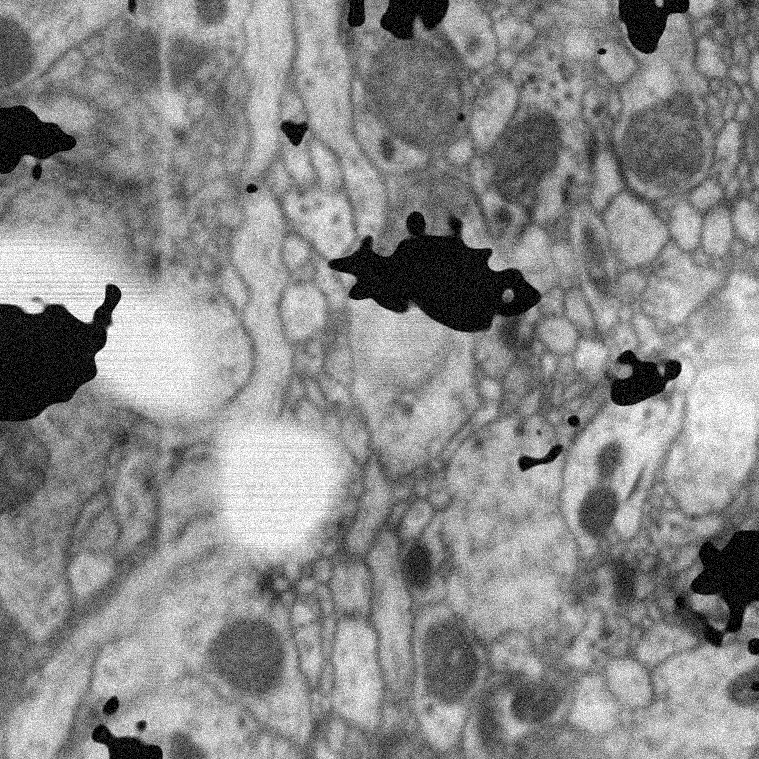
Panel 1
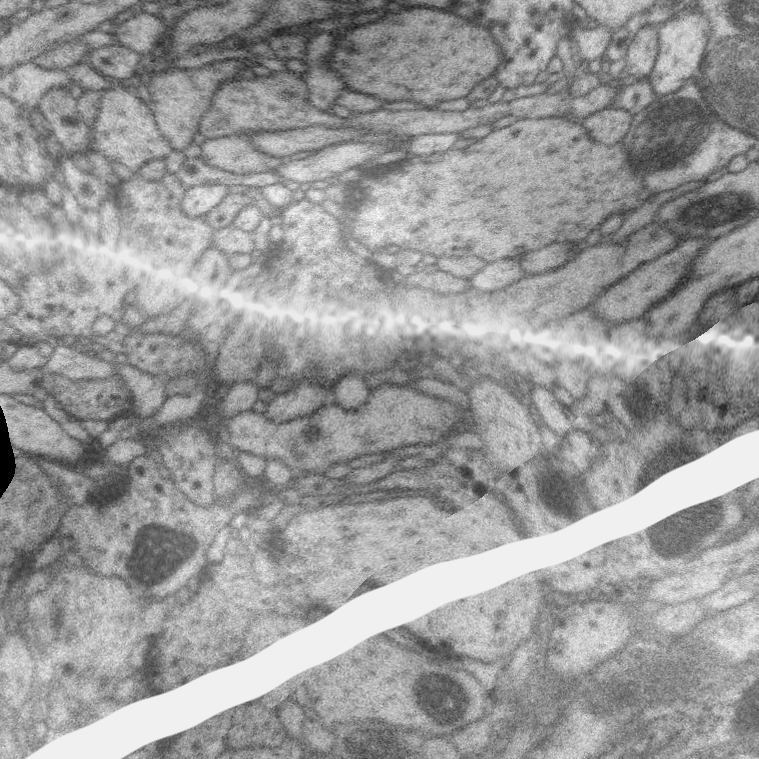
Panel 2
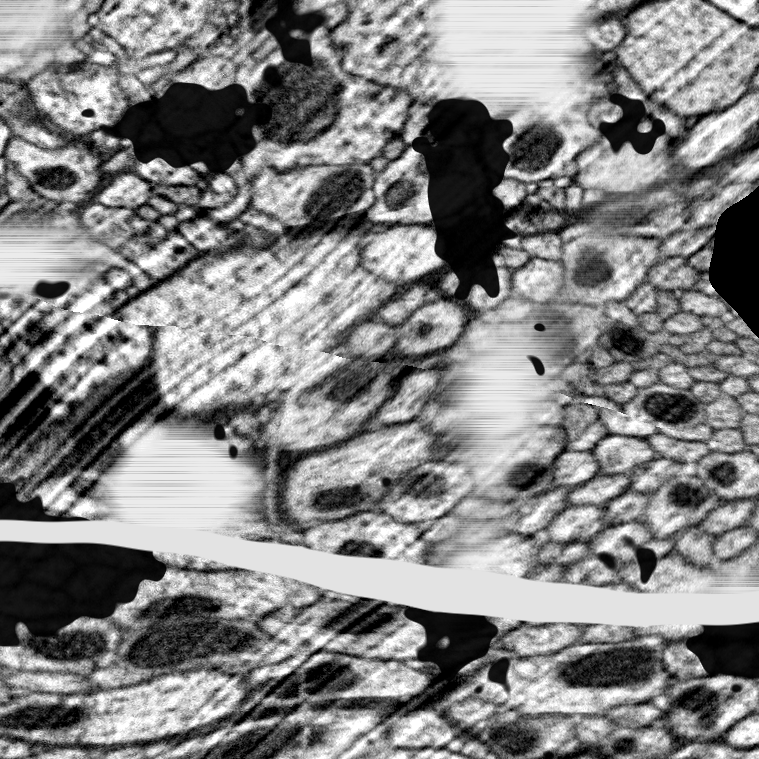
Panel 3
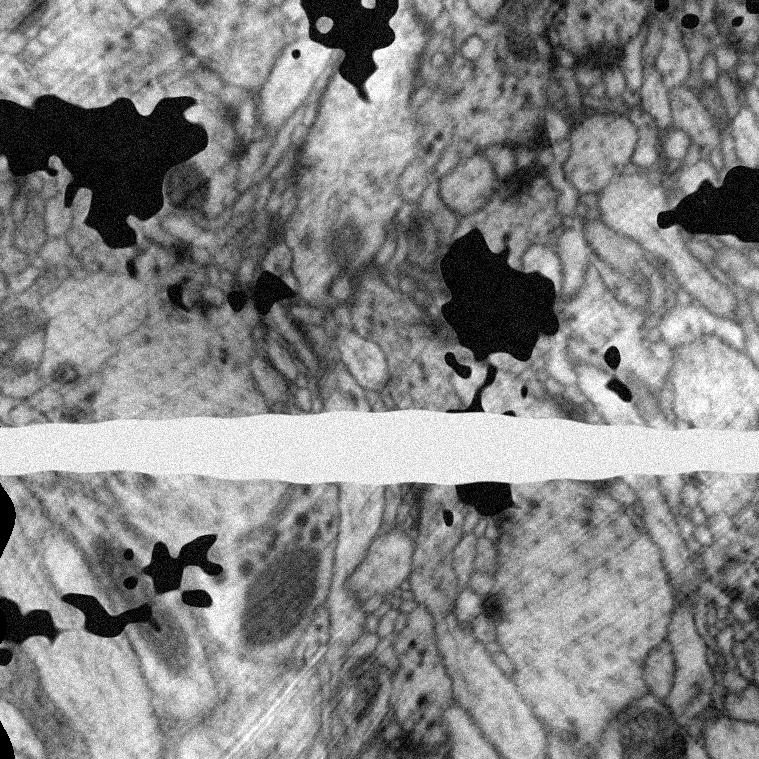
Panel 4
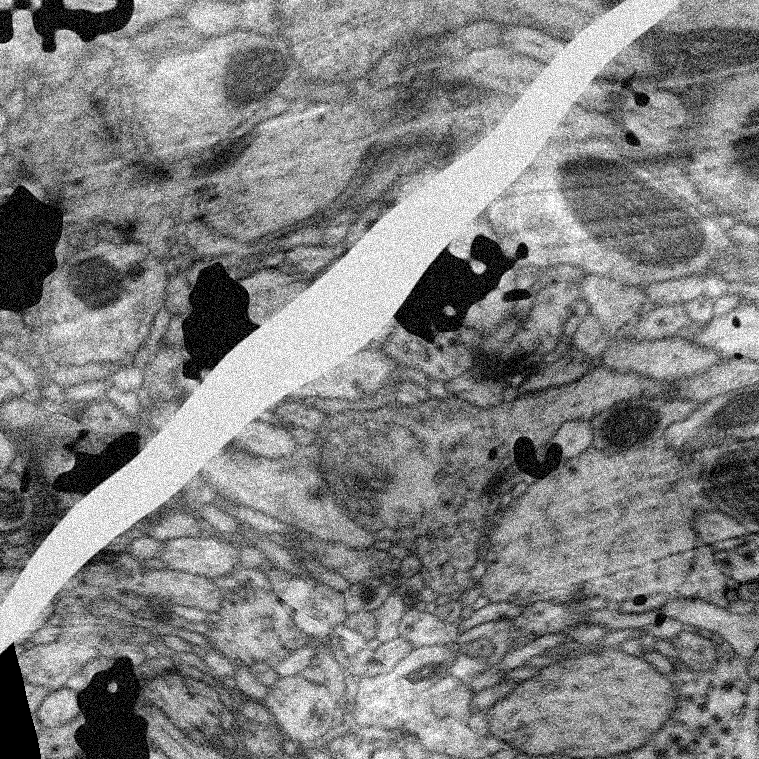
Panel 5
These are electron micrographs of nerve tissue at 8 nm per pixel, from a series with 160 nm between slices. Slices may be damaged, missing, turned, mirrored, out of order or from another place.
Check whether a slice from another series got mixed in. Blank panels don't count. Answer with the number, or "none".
3

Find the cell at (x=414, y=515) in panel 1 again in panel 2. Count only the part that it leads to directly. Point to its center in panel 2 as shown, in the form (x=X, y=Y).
(x=495, y=274)

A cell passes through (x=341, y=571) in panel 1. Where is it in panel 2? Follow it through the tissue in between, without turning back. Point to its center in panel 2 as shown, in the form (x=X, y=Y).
(x=648, y=281)

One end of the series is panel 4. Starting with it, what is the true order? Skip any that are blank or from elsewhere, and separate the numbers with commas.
4, 2, 5, 1

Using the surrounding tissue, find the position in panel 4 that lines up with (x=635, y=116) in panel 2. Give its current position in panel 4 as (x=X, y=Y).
(x=657, y=691)

